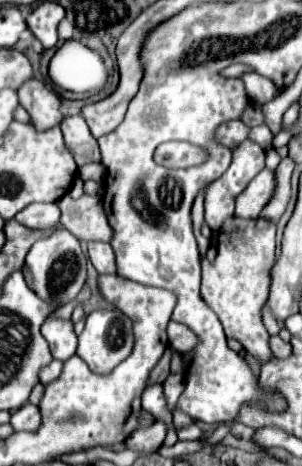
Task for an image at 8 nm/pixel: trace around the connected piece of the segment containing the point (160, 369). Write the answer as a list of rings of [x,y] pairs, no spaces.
[[[167,348],[158,364],[151,371],[146,387],[160,383],[162,384],[170,374],[170,363],[172,358],[172,351]]]

